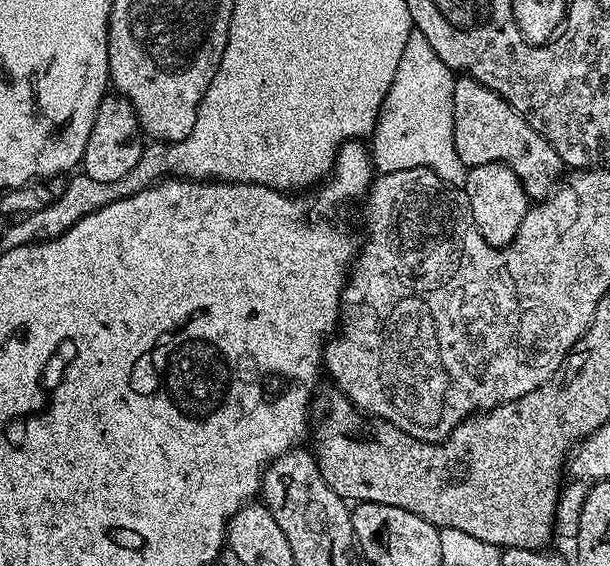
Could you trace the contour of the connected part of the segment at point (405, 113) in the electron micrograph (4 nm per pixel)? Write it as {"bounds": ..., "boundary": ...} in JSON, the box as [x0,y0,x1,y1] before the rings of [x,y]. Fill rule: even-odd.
{"bounds":[370,31,467,187],"boundary":[[[411,31],[378,123],[370,135],[371,163],[377,173],[427,166],[450,186],[463,187],[467,167],[455,148],[455,73],[432,50],[422,33]]]}

